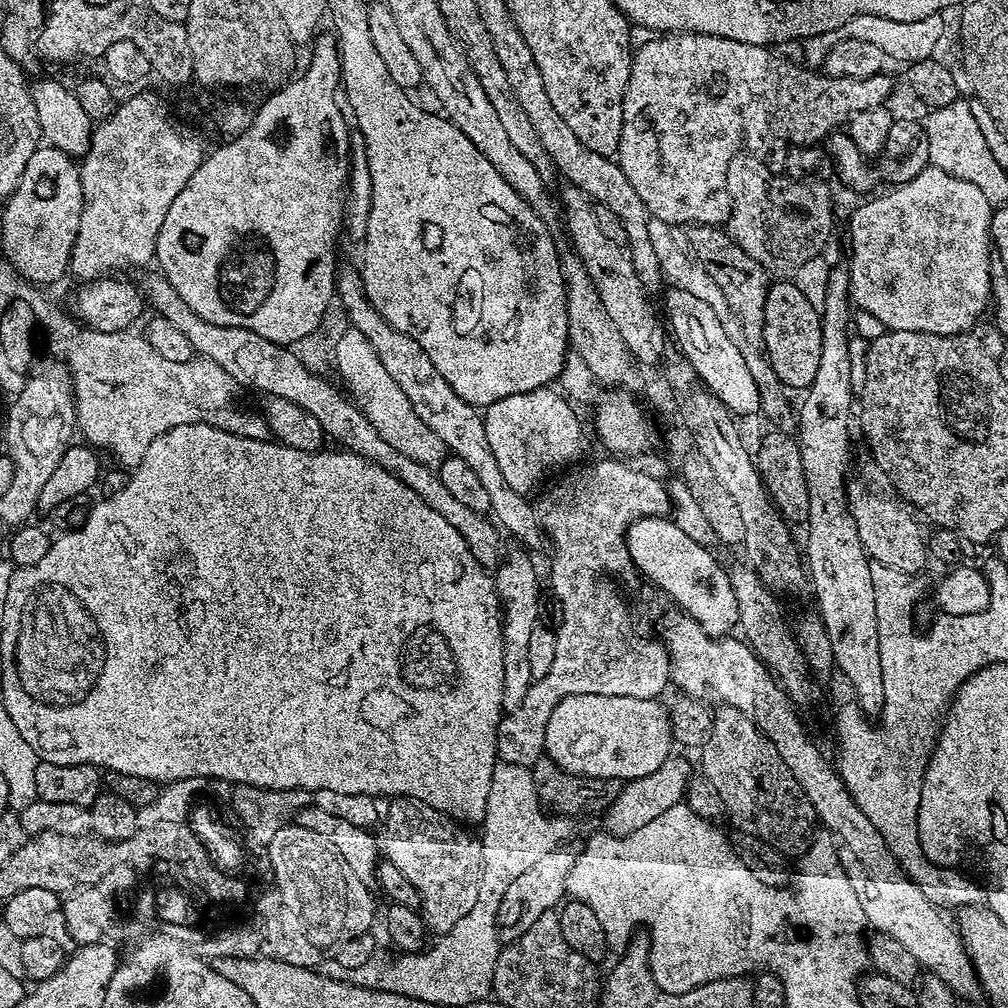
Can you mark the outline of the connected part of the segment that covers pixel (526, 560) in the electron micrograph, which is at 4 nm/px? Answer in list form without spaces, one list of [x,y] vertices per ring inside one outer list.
[[[527,551],[512,552],[501,559],[494,572],[496,593],[504,622],[502,630],[502,706],[505,713],[518,710],[533,679],[530,674],[530,634],[539,625],[538,602],[542,595],[536,568]]]

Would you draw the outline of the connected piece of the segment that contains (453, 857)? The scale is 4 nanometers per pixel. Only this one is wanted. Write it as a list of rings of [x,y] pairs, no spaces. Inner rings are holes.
[[[393,796],[387,801],[387,804],[386,811],[382,816],[382,829],[384,828],[384,833],[379,833],[378,836],[378,847],[382,853],[383,859],[389,860],[394,866],[398,866],[398,870],[402,870],[403,876],[413,884],[414,890],[418,890],[418,894],[420,895],[420,907],[418,911],[424,921],[425,929],[427,929],[429,933],[434,932],[433,934],[448,932],[454,926],[454,922],[460,921],[461,918],[465,917],[465,915],[473,909],[474,902],[477,901],[478,886],[482,879],[483,870],[483,843],[481,843],[477,837],[475,840],[475,838],[464,829],[467,827],[465,827],[463,823],[453,820],[452,817],[446,815],[444,812],[434,810],[434,806],[430,806],[418,798],[414,798],[413,796]]]

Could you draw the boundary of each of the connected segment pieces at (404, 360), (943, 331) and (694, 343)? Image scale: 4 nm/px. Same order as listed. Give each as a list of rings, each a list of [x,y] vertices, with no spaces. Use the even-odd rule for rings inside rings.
[[[341,267],[337,271],[335,299],[344,307],[349,320],[347,323],[366,334],[366,342],[370,342],[370,346],[374,346],[374,354],[378,354],[378,362],[386,366],[390,378],[394,378],[402,394],[410,398],[414,414],[418,414],[418,418],[422,418],[422,422],[426,422],[426,426],[430,426],[430,430],[438,434],[438,438],[451,455],[462,458],[462,462],[466,462],[466,466],[474,470],[475,476],[480,479],[490,497],[490,512],[495,523],[507,535],[509,532],[521,540],[525,549],[545,547],[546,537],[540,527],[540,521],[536,519],[535,507],[525,493],[510,490],[502,469],[498,467],[498,458],[494,458],[493,452],[490,451],[490,442],[486,442],[483,415],[473,404],[467,404],[465,400],[458,398],[458,394],[454,394],[454,390],[450,390],[450,382],[446,382],[446,378],[438,374],[434,362],[430,362],[430,354],[426,354],[426,350],[422,350],[422,346],[418,346],[418,342],[414,342],[410,334],[394,330],[394,326],[390,326],[390,322],[386,322],[386,318],[382,318],[382,314],[374,310],[370,298],[364,293],[364,280],[355,267]]]
[[[933,166],[926,167],[922,174],[910,178],[910,182],[897,184],[885,196],[880,196],[877,200],[868,200],[861,208],[856,208],[852,212],[852,217],[848,220],[848,244],[852,247],[852,257],[846,261],[848,277],[850,278],[850,299],[857,309],[860,308],[868,316],[873,316],[878,323],[884,324],[885,329],[893,332],[910,330],[911,332],[921,332],[922,334],[938,334],[939,336],[959,336],[972,330],[976,324],[976,319],[984,312],[990,304],[991,278],[990,278],[990,254],[994,249],[992,243],[992,213],[994,207],[986,200],[982,191],[971,182],[962,181],[953,174],[948,174],[945,170]]]
[[[669,287],[667,291],[664,296],[663,315],[666,317],[670,332],[672,327],[672,332],[680,343],[679,355],[688,359],[705,388],[728,407],[733,417],[755,417],[760,411],[757,387],[749,376],[738,342],[730,338],[730,334],[726,334],[726,328],[722,326],[718,314],[714,314],[714,309],[706,302],[702,302],[702,298],[694,298],[694,294],[686,294],[686,290],[681,288]]]

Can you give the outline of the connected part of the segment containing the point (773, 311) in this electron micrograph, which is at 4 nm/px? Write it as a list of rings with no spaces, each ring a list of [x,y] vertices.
[[[781,279],[769,287],[762,348],[774,374],[778,374],[780,381],[789,389],[804,390],[810,382],[814,382],[822,350],[822,316],[817,308],[806,302],[802,290],[798,290],[791,279]]]

